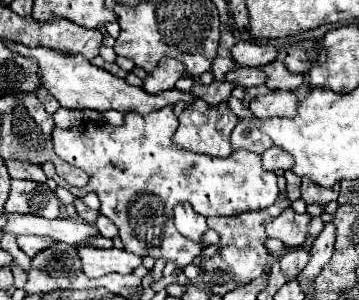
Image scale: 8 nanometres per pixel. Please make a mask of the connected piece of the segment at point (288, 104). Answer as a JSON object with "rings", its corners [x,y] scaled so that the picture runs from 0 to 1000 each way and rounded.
{"rings":[[[752,303],[696,337],[696,370],[724,390],[813,390],[830,357],[830,323],[813,303]]]}

